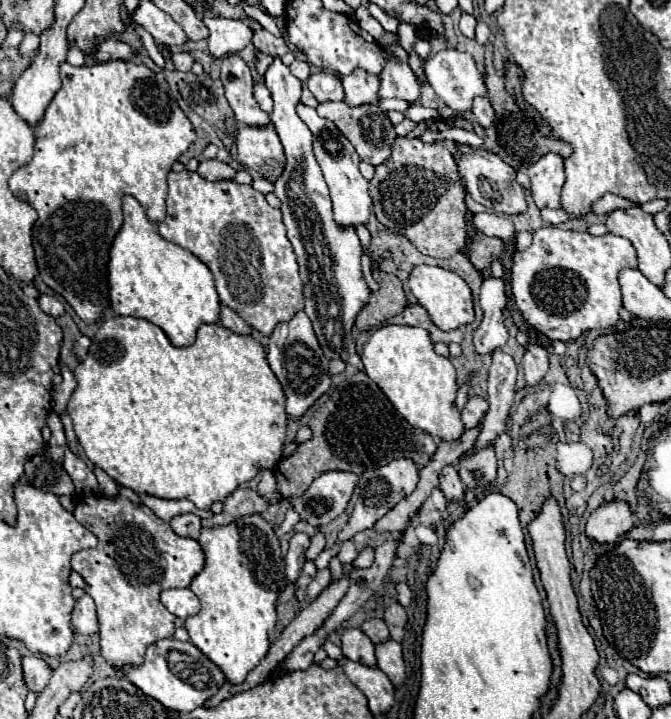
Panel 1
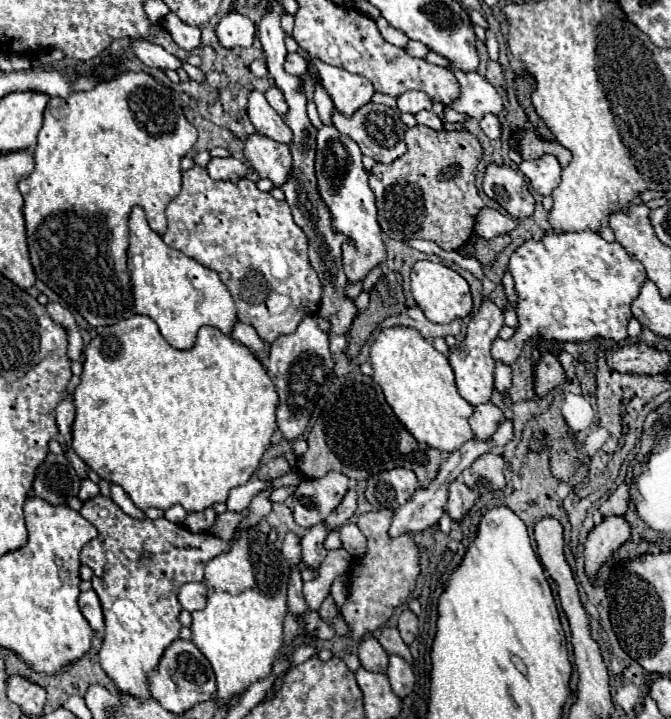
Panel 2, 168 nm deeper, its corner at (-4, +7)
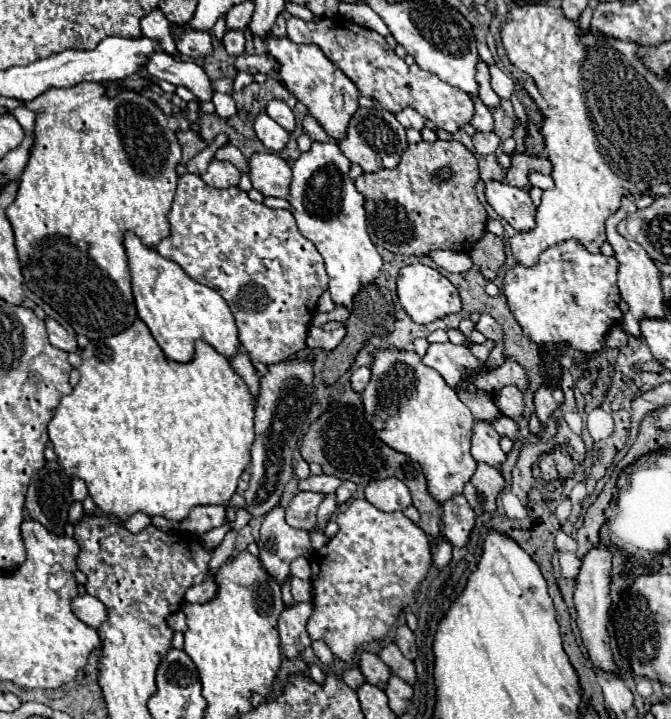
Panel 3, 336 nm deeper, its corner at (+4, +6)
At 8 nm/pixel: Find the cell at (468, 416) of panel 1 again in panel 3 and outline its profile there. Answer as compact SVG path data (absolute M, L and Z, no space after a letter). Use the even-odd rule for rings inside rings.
M474 421L472 431L472 457L476 461L500 467L506 461L506 453L500 449L500 435L488 421Z

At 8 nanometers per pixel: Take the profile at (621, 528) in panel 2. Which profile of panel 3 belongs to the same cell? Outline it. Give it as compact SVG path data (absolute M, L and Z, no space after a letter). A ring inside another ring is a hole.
M596 545L592 547L584 559L582 559L582 567L580 573L576 577L576 589L574 589L574 605L578 611L578 629L582 633L582 641L588 647L590 659L596 667L600 667L602 671L612 671L618 673L616 665L612 663L612 651L610 651L610 637L608 637L608 609L610 609L610 567L612 567L612 551L604 545Z

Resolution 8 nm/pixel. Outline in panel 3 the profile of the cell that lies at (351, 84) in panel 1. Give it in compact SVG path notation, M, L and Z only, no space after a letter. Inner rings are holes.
M270 37L264 43L268 47L268 53L280 61L278 71L286 89L294 93L294 97L308 107L310 115L318 119L318 123L332 139L336 141L342 139L350 117L360 107L358 105L360 91L356 89L356 85L322 53L318 45L296 45L290 39L278 39L278 37Z

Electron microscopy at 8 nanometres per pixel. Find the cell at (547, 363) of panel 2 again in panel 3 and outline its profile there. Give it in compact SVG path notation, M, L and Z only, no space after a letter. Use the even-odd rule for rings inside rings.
M546 383L540 385L540 389L534 393L534 407L542 425L562 401L564 401L564 393L560 387L550 387Z

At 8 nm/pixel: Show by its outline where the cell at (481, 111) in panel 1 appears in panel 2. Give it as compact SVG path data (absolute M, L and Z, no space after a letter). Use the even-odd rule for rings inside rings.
M492 114L484 116L484 118L480 120L480 126L482 126L484 134L486 134L490 140L496 140L496 138L500 138L500 134L502 134L502 124L500 124L498 116L492 116Z

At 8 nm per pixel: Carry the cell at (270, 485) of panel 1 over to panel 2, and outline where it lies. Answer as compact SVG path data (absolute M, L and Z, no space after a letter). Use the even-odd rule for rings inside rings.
M262 492L250 502L248 516L240 520L230 542L208 532L192 534L188 528L172 524L166 518L134 520L102 494L84 502L80 514L98 530L98 536L80 552L80 562L94 570L92 586L106 620L106 636L98 656L102 670L122 694L140 700L150 698L148 672L158 668L164 650L178 638L182 628L178 622L182 606L176 598L180 586L204 580L204 566L212 558L228 552L242 530L254 528L272 510L268 496L270 492Z

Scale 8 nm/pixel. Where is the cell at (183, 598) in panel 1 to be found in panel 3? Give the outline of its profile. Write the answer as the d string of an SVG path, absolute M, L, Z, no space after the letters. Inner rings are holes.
M206 579L206 581L200 583L200 585L192 585L192 587L186 591L184 601L188 601L188 603L206 603L206 601L210 601L214 595L216 595L216 585L214 585L212 579Z

